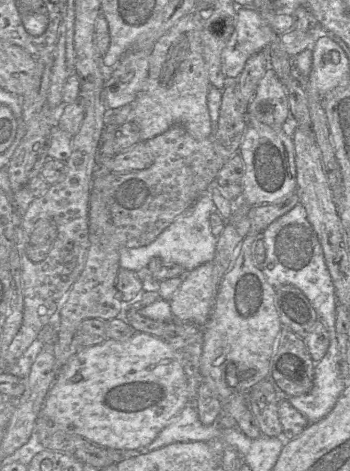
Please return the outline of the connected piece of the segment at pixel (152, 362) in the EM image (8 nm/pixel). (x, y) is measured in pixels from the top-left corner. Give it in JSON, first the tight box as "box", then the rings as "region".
{"box":[42,332,189,450],"region":[[[135,332],[128,339],[106,339],[72,355],[59,369],[42,411],[57,425],[98,446],[136,450],[148,446],[189,403],[178,354],[165,340]]]}

